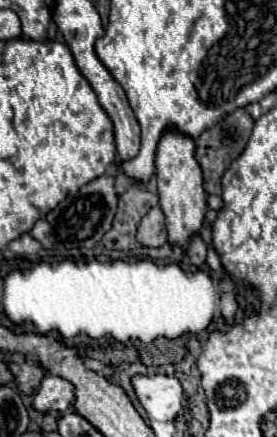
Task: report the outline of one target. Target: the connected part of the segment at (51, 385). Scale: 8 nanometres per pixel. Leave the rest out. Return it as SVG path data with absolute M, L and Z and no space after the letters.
M47 375L39 387L39 391L33 395L33 407L39 411L67 411L75 401L75 387L57 377L57 375Z

